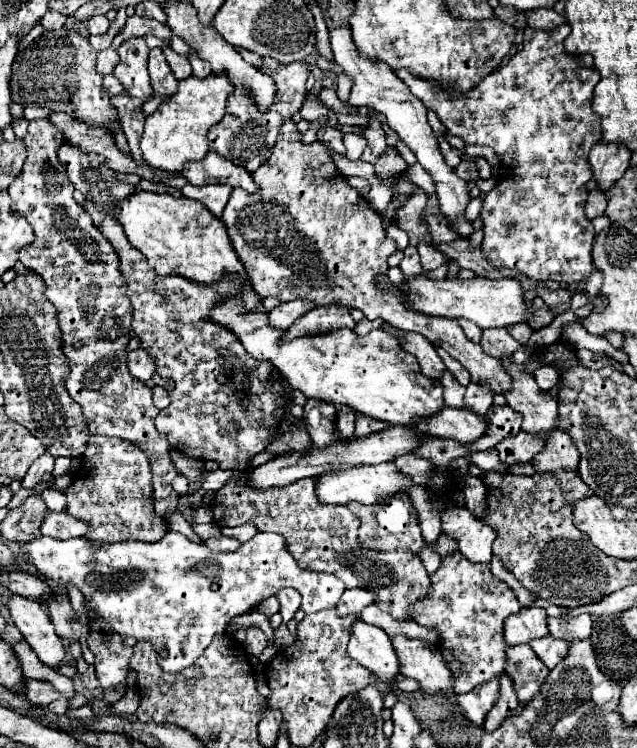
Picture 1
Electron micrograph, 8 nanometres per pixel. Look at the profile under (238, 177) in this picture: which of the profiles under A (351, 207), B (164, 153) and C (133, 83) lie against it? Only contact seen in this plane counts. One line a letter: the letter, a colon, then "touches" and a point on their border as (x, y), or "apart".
A: touches (245, 190)
B: touches (193, 160)
C: apart

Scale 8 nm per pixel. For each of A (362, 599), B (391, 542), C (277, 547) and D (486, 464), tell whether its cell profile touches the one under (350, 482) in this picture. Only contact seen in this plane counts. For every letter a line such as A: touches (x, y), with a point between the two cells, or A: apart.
A: apart
B: touches (374, 503)
C: apart
D: apart

